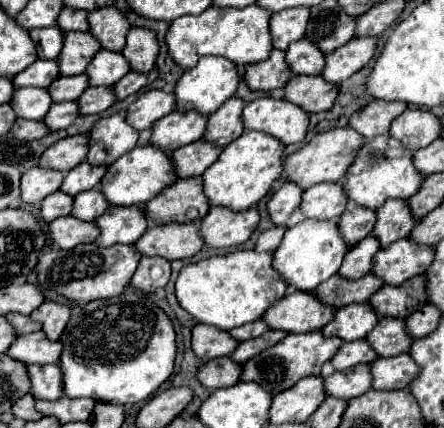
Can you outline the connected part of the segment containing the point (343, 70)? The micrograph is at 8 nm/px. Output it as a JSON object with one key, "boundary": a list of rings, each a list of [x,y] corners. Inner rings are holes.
{"boundary":[[[354,37],[348,45],[326,55],[326,67],[322,77],[330,83],[342,83],[356,71],[360,71],[376,53],[378,37]]]}

